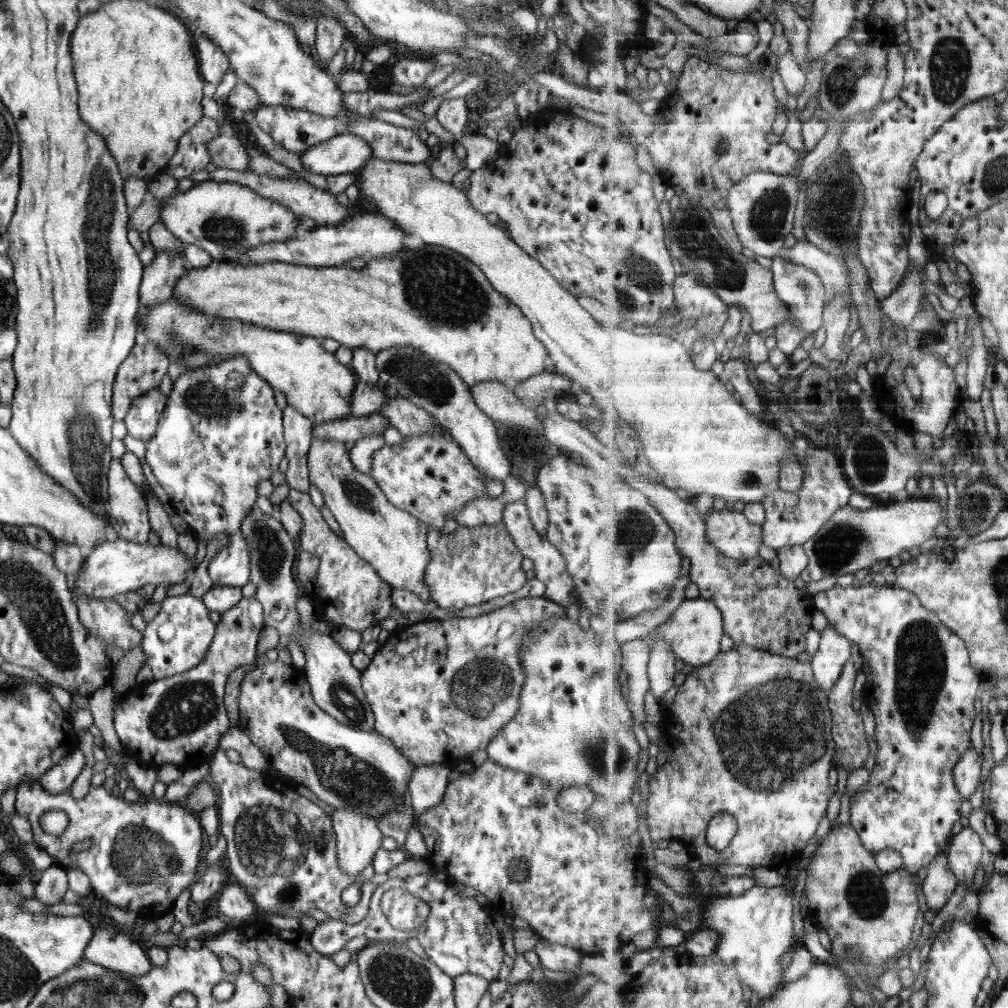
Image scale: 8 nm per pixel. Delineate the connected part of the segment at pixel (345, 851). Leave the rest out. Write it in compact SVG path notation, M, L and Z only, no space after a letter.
M336 809L331 816L338 865L348 875L360 874L380 849L383 835L377 820L352 809Z

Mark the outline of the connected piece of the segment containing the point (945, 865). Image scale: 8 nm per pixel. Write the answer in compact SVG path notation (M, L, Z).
M942 853L928 869L927 879L923 883L925 894L932 907L942 909L958 890L960 877L953 870L948 854Z

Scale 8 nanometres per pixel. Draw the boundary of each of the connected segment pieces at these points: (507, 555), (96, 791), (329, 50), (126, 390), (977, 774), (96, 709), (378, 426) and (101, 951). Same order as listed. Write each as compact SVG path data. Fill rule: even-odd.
M504 521L477 527L460 524L449 534L444 533L442 528L430 529L426 544L430 550L430 561L426 565L424 582L430 598L444 610L481 605L492 598L514 594L526 584L526 573L522 571L525 556L518 551Z
M26 782L16 789L15 810L21 817L30 821L34 844L54 858L55 866L66 870L76 868L82 870L90 878L92 893L96 897L104 899L110 906L135 912L145 920L156 921L170 914L180 893L190 888L196 880L202 841L206 833L200 824L199 815L192 814L181 804L167 801L159 803L156 799L147 802L130 802L116 792L108 793L104 787L94 784L90 784L87 795L78 800L71 796L70 789L60 794L51 794L40 782ZM50 810L61 810L68 814L69 824L61 836L47 834L39 824L42 814ZM87 840L91 840L92 844L86 851L78 854L72 851L72 844Z
M316 16L316 40L312 47L315 59L326 66L342 47L347 35L344 24L334 16Z
M143 336L136 338L135 346L130 355L122 361L113 382L112 416L114 420L124 420L128 414L132 401L144 395L148 389L160 386L164 374L169 372L170 359L154 342L147 342Z
M970 748L955 770L962 795L970 800L970 797L978 792L978 786L982 782L984 754L978 748Z
M104 686L89 696L89 707L92 717L94 717L93 725L102 733L104 746L108 746L122 755L122 746L113 724L114 698L115 694L111 686Z
M373 413L368 417L350 416L313 424L312 436L314 439L338 440L353 444L356 440L370 438L372 434L383 437L386 428L390 425L390 419L381 413Z
M94 928L94 936L84 950L90 963L128 976L142 976L153 965L140 942L134 942L124 933L114 929Z

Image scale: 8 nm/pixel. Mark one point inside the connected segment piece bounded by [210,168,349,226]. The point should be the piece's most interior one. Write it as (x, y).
(306, 201)

